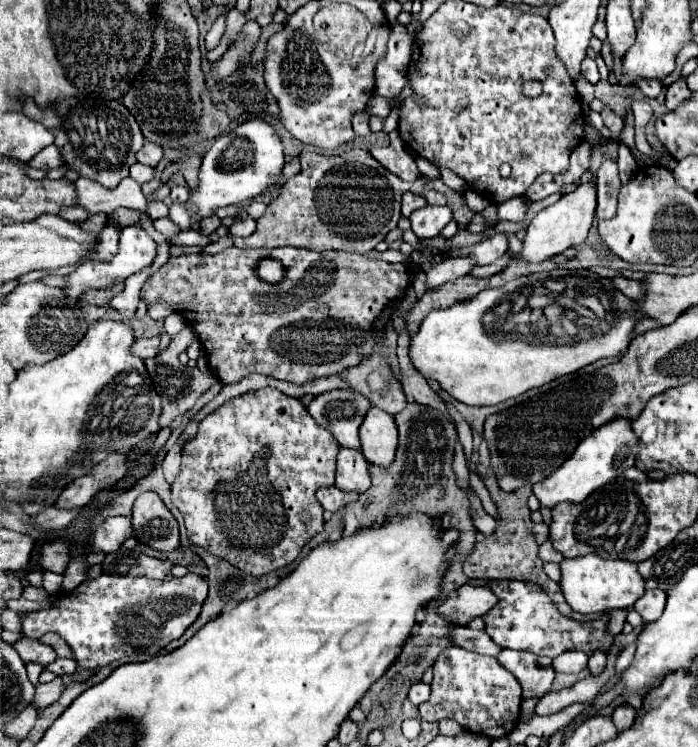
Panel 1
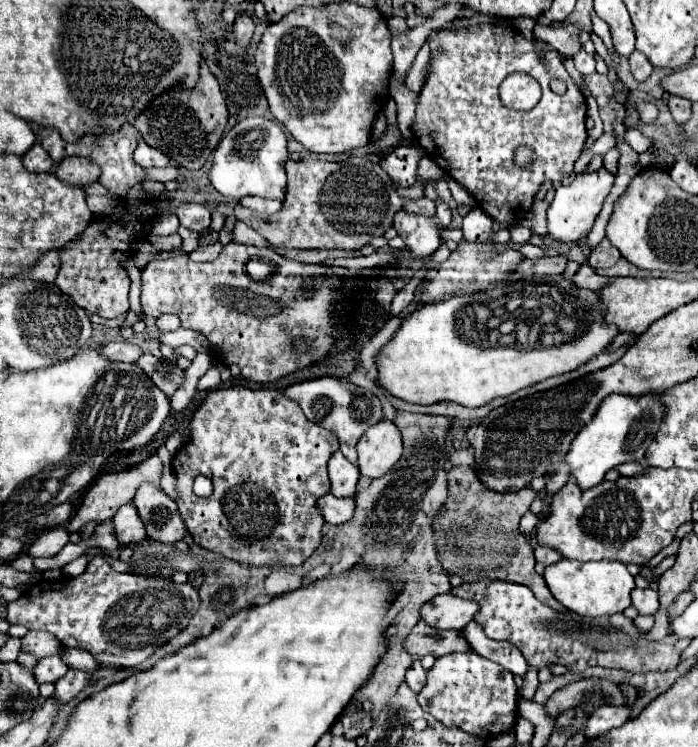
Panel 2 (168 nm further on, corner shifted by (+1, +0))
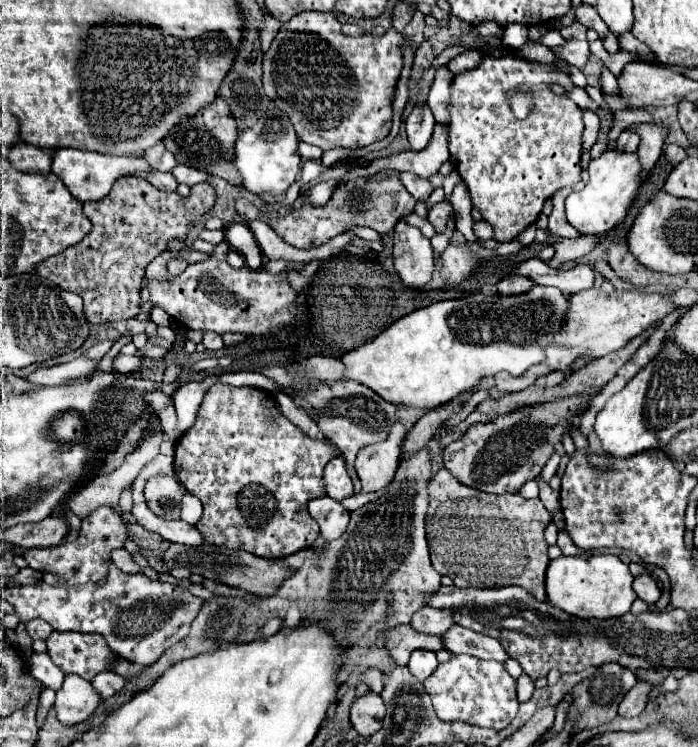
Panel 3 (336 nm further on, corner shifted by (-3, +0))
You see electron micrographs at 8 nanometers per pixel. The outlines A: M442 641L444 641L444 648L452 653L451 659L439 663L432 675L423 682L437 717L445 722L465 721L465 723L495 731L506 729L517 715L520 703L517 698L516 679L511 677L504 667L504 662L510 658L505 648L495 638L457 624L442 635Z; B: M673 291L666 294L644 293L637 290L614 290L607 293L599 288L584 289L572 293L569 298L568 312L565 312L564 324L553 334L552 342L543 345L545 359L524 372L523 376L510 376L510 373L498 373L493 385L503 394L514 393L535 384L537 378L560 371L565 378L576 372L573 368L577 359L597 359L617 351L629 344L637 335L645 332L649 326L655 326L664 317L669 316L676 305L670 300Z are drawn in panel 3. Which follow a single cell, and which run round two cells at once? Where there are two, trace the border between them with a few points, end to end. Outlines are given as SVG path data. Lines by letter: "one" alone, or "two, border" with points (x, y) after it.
A: two, border (452, 654), (469, 654), (478, 658), (491, 659), (503, 663)
B: one

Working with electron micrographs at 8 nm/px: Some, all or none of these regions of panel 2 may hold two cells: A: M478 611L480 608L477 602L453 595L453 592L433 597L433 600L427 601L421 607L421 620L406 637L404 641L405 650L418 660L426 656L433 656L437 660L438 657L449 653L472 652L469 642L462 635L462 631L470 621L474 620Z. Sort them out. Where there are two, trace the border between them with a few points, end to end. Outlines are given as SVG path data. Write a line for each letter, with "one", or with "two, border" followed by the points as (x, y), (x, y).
A: two, border (421, 620), (426, 621), (433, 627), (450, 628), (461, 632)

